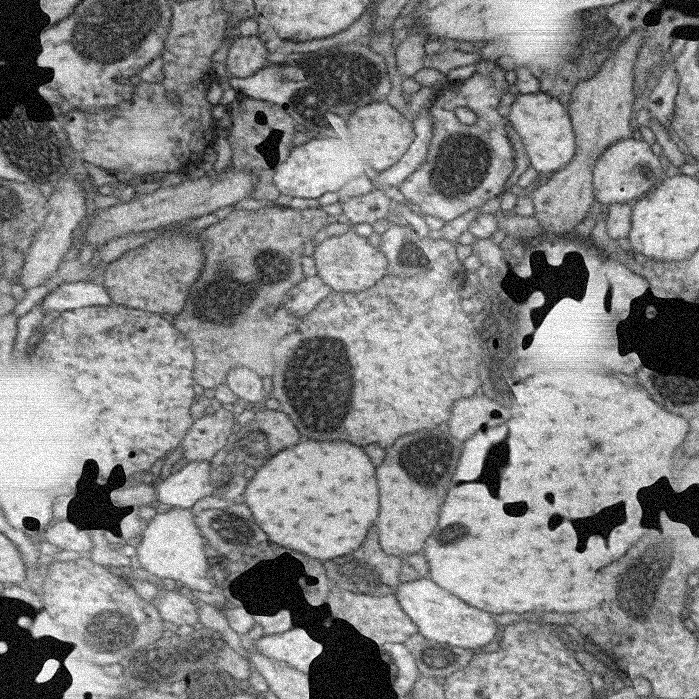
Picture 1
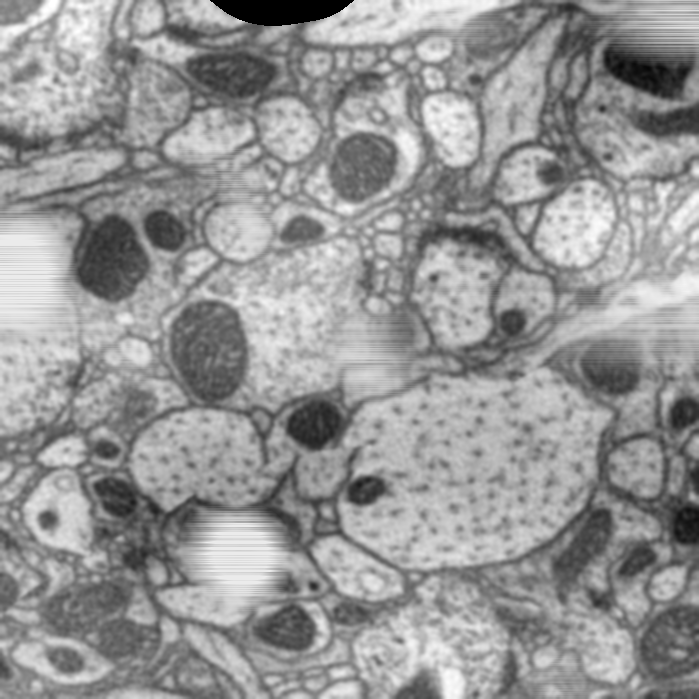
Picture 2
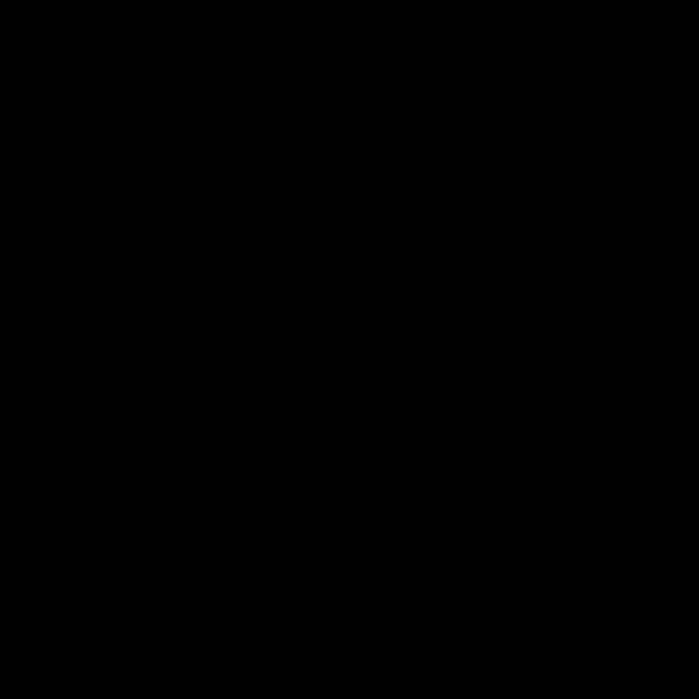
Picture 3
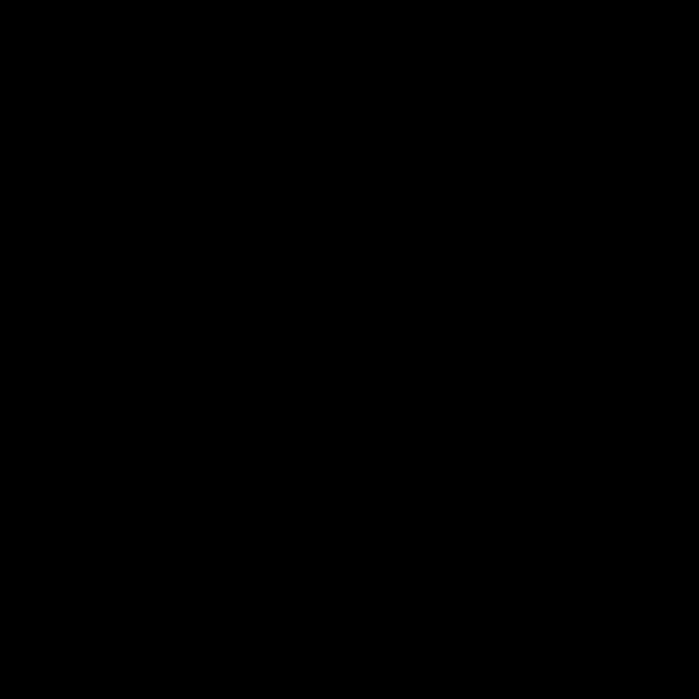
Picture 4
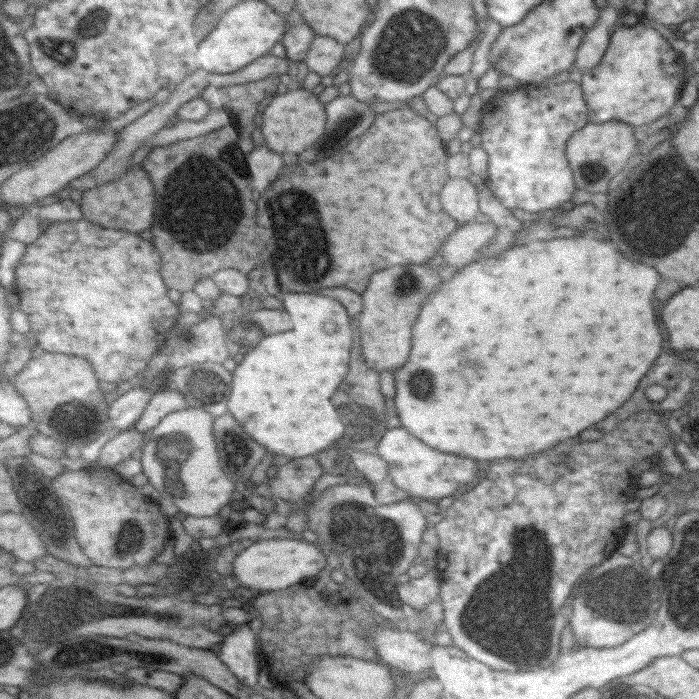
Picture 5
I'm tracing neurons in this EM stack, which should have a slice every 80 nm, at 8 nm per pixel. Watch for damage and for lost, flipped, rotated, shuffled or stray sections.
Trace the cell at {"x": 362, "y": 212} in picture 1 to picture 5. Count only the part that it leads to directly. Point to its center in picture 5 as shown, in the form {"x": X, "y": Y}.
{"x": 324, "y": 54}

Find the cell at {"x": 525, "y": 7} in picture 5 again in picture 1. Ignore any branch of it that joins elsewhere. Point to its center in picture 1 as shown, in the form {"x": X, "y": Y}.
{"x": 542, "y": 122}

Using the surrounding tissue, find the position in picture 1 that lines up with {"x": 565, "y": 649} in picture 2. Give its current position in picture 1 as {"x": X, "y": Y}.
{"x": 640, "y": 664}

